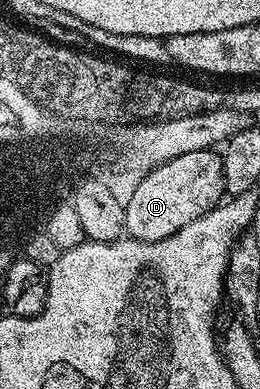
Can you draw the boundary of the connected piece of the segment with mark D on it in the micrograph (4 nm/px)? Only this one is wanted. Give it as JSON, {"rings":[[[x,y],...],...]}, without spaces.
{"rings":[[[215,149],[189,152],[175,156],[169,162],[163,162],[143,175],[145,178],[132,190],[132,195],[124,202],[124,228],[127,237],[137,238],[140,242],[157,242],[174,236],[178,228],[186,228],[198,216],[206,216],[215,206],[220,205],[225,197],[224,160]]]}

